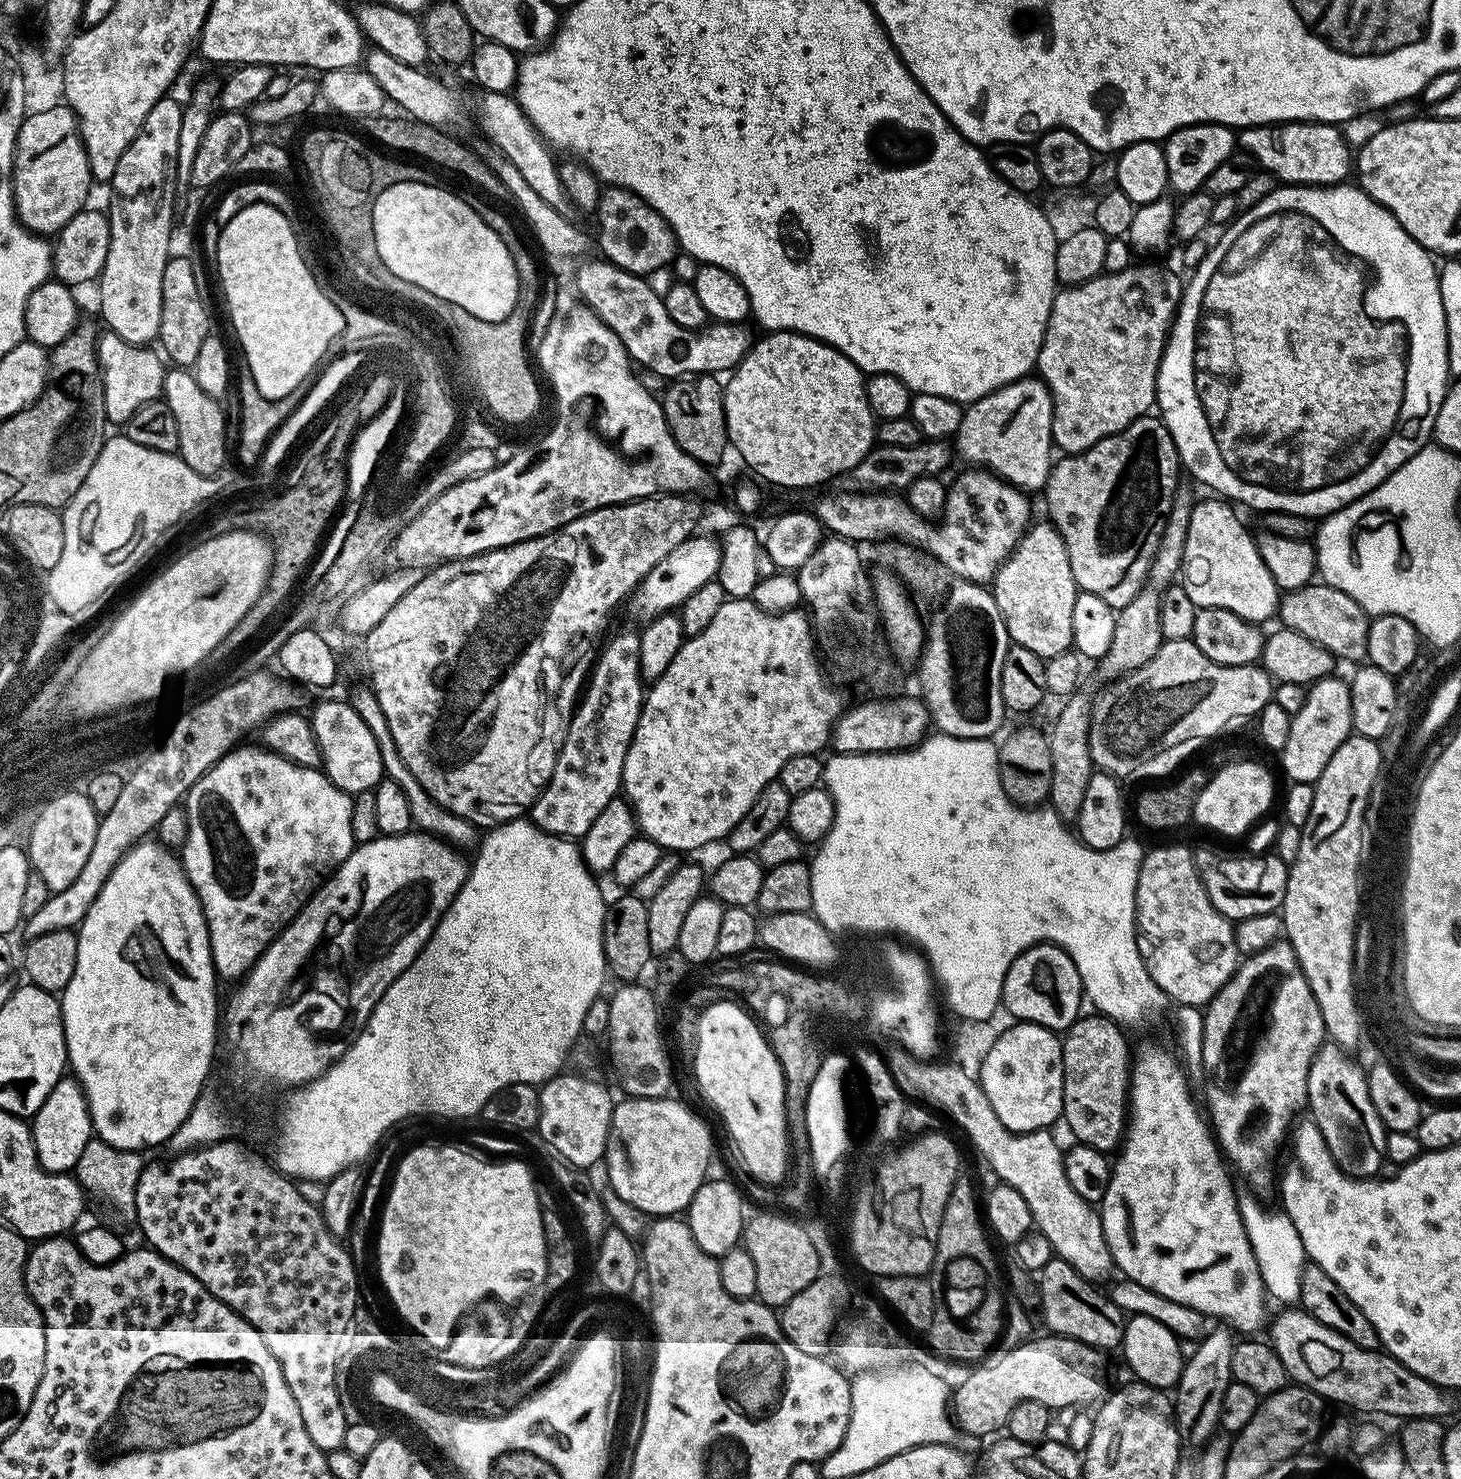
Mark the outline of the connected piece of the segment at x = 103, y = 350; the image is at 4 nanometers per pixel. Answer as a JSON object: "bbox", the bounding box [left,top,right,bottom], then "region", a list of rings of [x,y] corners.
{"bbox":[96,331,166,426],"region":[[[109,331],[97,339],[96,353],[104,387],[104,414],[109,425],[122,426],[134,414],[134,410],[146,406],[152,400],[161,399],[166,364],[161,353],[152,350],[148,346],[126,342],[118,338],[118,334]]]}

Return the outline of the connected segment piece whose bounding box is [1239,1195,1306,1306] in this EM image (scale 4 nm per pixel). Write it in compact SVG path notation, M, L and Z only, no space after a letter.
M1255 1195L1252 1196L1239 1197L1240 1217L1252 1243L1267 1295L1271 1299L1273 1296L1274 1299L1281 1300L1281 1305L1295 1305L1300 1299L1302 1274L1306 1263L1302 1238L1298 1238L1298 1230L1294 1230L1294 1222L1290 1222L1290 1218L1283 1210L1271 1212L1255 1200L1257 1199Z

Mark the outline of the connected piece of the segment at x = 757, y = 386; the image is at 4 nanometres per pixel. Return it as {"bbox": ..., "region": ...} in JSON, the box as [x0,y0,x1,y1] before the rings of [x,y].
{"bbox":[723,332,878,488],"region":[[[768,332],[753,343],[752,349],[727,377],[728,384],[726,380],[723,385],[728,443],[733,449],[736,447],[752,476],[761,476],[768,484],[777,484],[780,488],[812,488],[827,480],[835,481],[858,466],[874,447],[878,424],[868,405],[865,379],[865,373],[850,358],[812,336]]]}

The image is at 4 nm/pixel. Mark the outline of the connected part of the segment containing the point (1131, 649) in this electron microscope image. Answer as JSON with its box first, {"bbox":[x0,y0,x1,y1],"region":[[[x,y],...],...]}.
{"bbox":[1098,483,1198,682],"region":[[[1177,483],[1176,493],[1170,506],[1170,514],[1166,518],[1166,530],[1162,530],[1162,542],[1158,542],[1158,550],[1154,556],[1154,562],[1150,566],[1148,576],[1144,579],[1144,588],[1138,590],[1138,594],[1125,608],[1116,612],[1114,622],[1114,639],[1110,642],[1110,650],[1106,650],[1104,657],[1098,662],[1100,676],[1104,682],[1120,679],[1128,672],[1133,672],[1142,667],[1164,644],[1162,634],[1162,598],[1160,593],[1173,587],[1172,580],[1181,575],[1186,550],[1186,534],[1190,530],[1190,514],[1198,502],[1197,489],[1191,483]]]}

